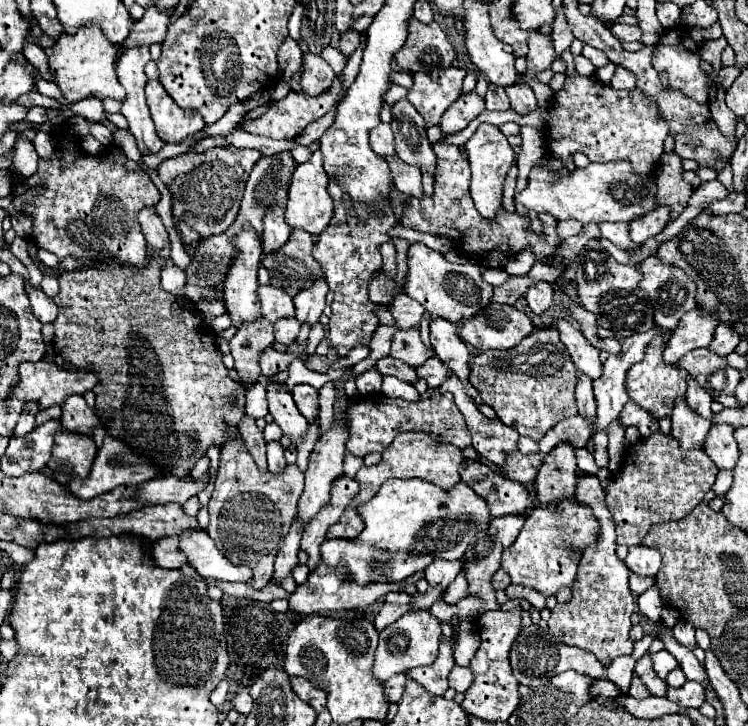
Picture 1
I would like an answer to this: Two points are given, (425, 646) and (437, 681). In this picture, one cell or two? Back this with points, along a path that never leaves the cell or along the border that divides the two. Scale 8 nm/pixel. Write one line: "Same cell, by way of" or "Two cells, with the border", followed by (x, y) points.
Two cells, with the border (405, 674), (409, 669), (432, 665), (435, 662), (435, 659), (437, 659), (438, 657), (440, 636), (442, 635)

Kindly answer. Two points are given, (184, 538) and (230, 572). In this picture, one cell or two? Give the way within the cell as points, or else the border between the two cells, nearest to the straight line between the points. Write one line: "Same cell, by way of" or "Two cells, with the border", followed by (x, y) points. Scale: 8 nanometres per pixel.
Same cell, by way of (207, 556)

